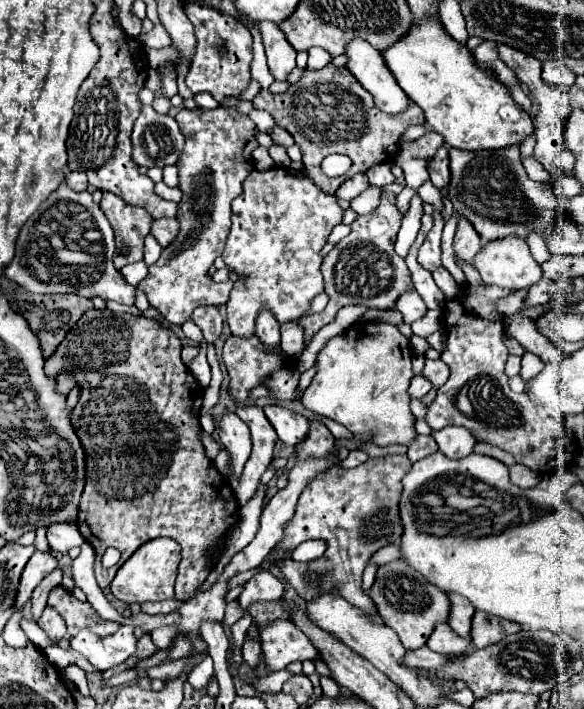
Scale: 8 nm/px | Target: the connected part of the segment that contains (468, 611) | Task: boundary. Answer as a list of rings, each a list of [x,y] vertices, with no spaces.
[[[450,595],[452,601],[452,611],[450,611],[450,621],[448,625],[452,631],[464,639],[470,639],[470,627],[472,627],[472,617],[474,617],[474,605],[468,603],[468,599],[462,599],[458,595]]]

